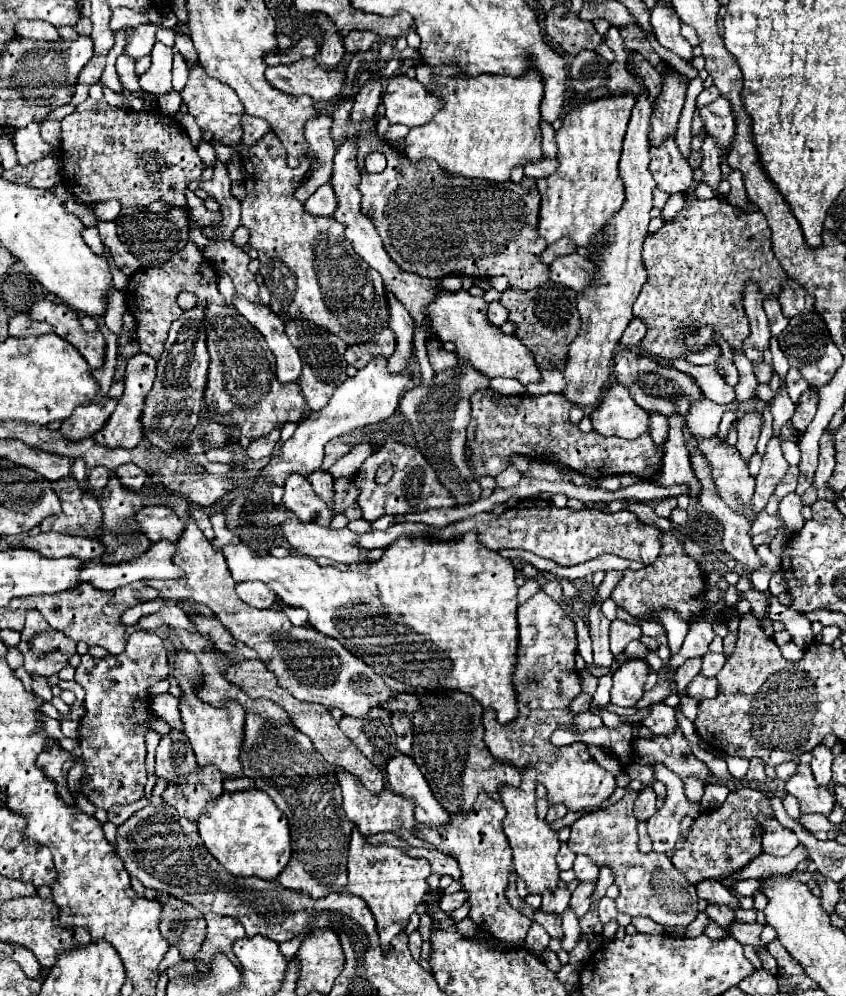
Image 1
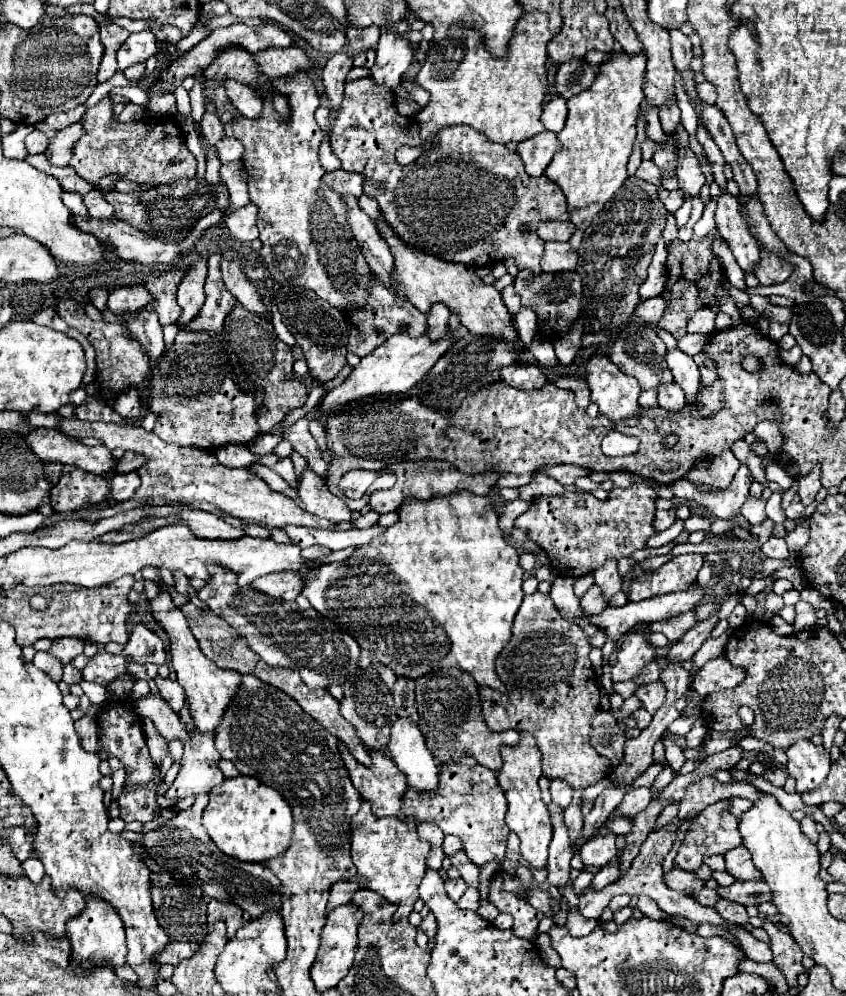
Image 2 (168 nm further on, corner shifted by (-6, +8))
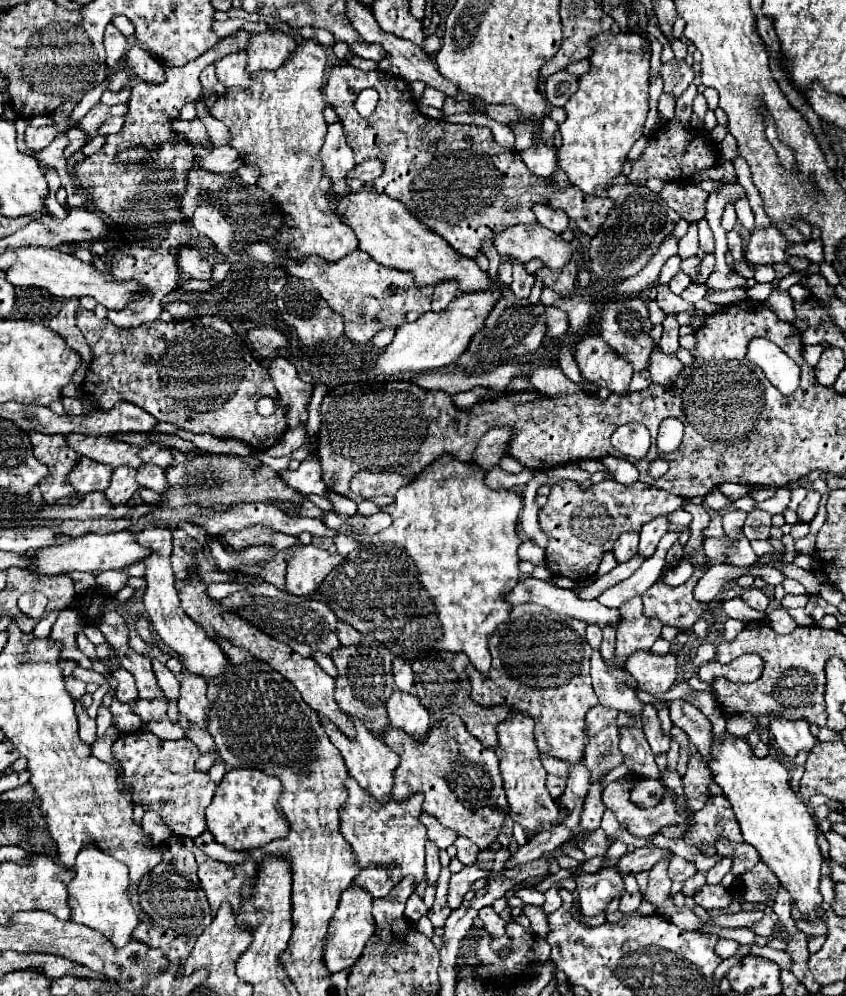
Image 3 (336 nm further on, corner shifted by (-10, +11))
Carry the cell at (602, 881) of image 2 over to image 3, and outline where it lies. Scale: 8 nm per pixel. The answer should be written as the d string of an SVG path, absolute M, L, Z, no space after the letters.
M641 847L641 849L635 849L633 853L625 853L623 857L619 857L615 869L619 871L621 877L637 875L641 871L649 871L665 855L667 855L665 849L659 849L659 847Z

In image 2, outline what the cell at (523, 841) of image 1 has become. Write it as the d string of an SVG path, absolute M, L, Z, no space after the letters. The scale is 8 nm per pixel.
M521 732L521 740L513 746L501 744L501 756L503 756L503 766L497 774L497 784L501 786L509 810L505 816L507 826L519 836L521 840L521 854L531 862L533 868L545 868L547 866L547 846L553 836L553 826L551 826L551 816L547 812L547 806L541 800L537 780L541 776L541 752L537 748L535 738L529 732Z

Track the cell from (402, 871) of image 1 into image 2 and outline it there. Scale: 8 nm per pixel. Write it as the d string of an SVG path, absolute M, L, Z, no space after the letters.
M363 800L361 810L351 818L351 858L357 866L353 880L393 902L397 906L395 920L413 912L413 904L419 898L417 886L423 880L423 872L427 868L425 860L429 848L429 842L419 840L413 816L407 820L399 820L397 816L375 818L369 804Z

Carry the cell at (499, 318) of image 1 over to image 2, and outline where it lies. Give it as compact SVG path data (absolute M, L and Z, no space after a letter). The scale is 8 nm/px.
M507 286L501 294L503 294L503 302L505 302L505 306L509 308L509 312L511 312L511 314L517 314L519 308L521 308L521 298L519 298L519 294L515 292L515 286Z

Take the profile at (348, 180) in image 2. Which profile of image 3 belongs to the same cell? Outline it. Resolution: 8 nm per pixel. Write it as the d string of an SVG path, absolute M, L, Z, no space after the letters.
M367 159L363 163L357 163L355 169L347 175L347 179L361 179L363 183L373 183L383 173L383 163L379 159Z

